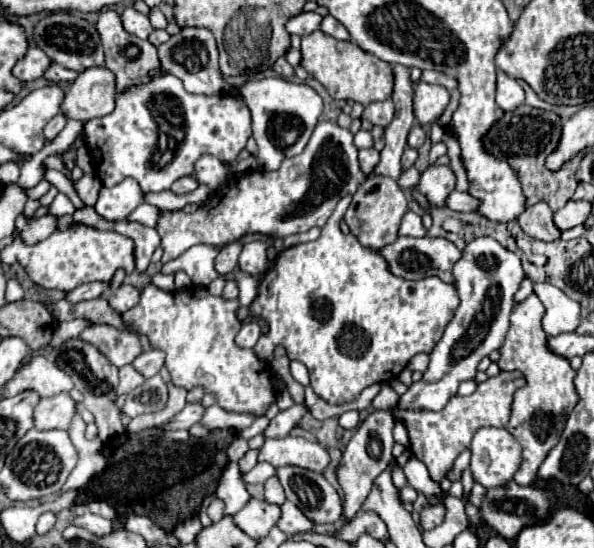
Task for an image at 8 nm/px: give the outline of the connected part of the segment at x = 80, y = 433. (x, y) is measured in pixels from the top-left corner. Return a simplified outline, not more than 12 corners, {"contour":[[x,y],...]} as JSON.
{"contour":[[80,413],[72,421],[70,437],[80,459],[64,491],[84,487],[90,477],[106,469],[102,443],[84,437]]}

